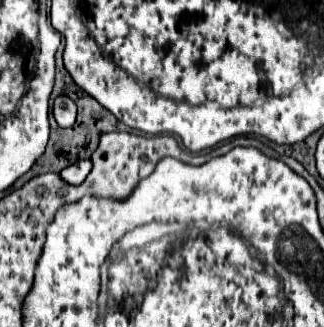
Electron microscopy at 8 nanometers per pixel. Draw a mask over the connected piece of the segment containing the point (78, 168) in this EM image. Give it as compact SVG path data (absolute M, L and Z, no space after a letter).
M81 160L63 168L59 174L63 180L75 180L77 184L81 184L81 180L85 180L89 172L91 172L91 160Z

